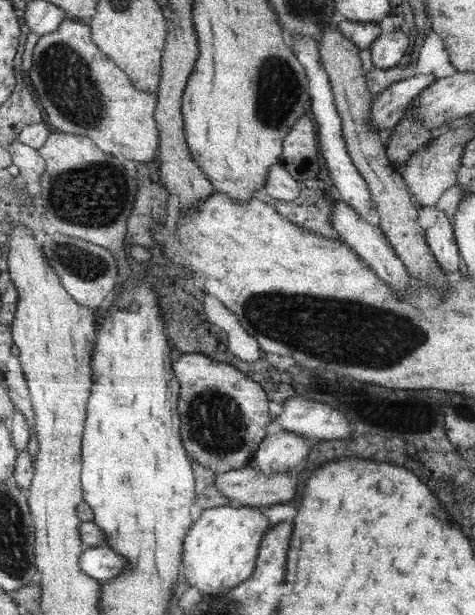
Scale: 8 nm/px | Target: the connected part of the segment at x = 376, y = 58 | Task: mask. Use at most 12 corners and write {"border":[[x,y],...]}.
{"border":[[382,32],[370,49],[374,67],[391,69],[409,55],[413,38]]}

